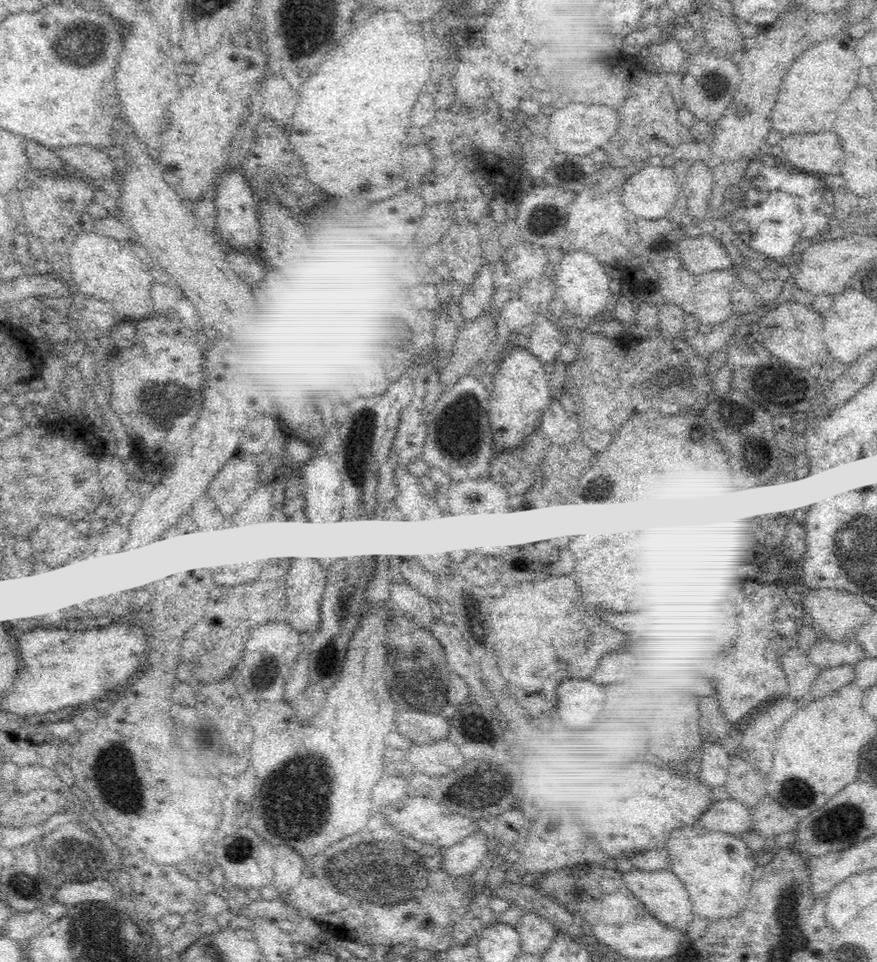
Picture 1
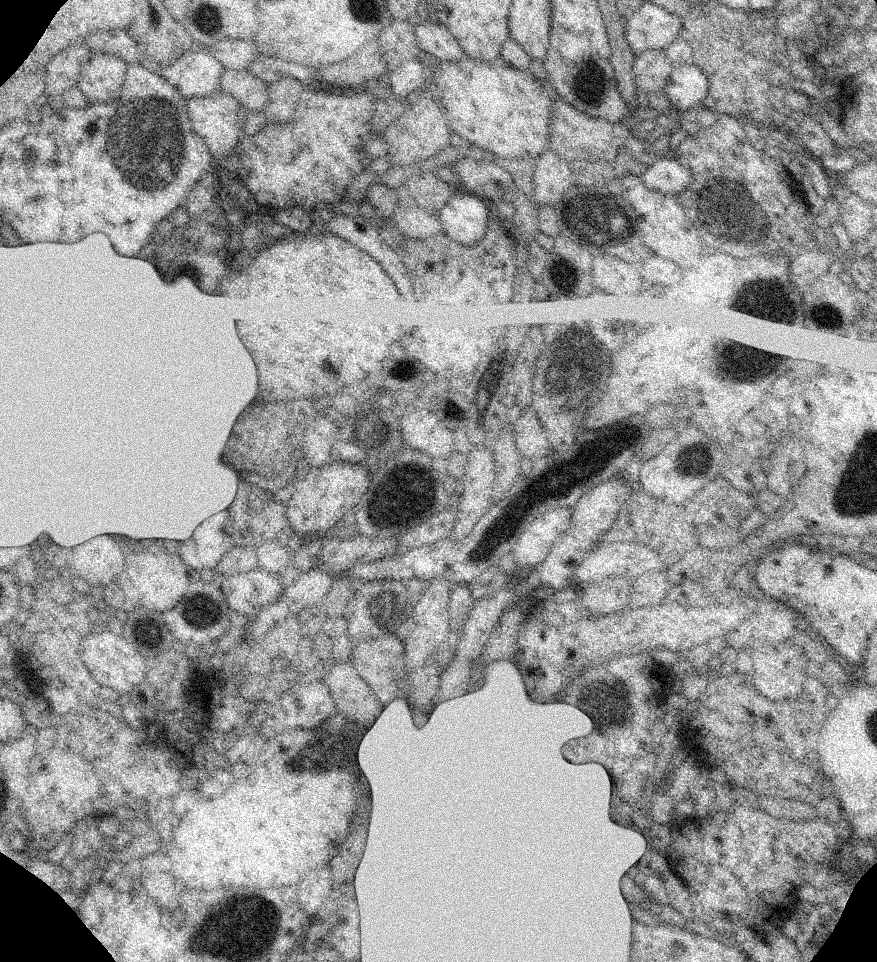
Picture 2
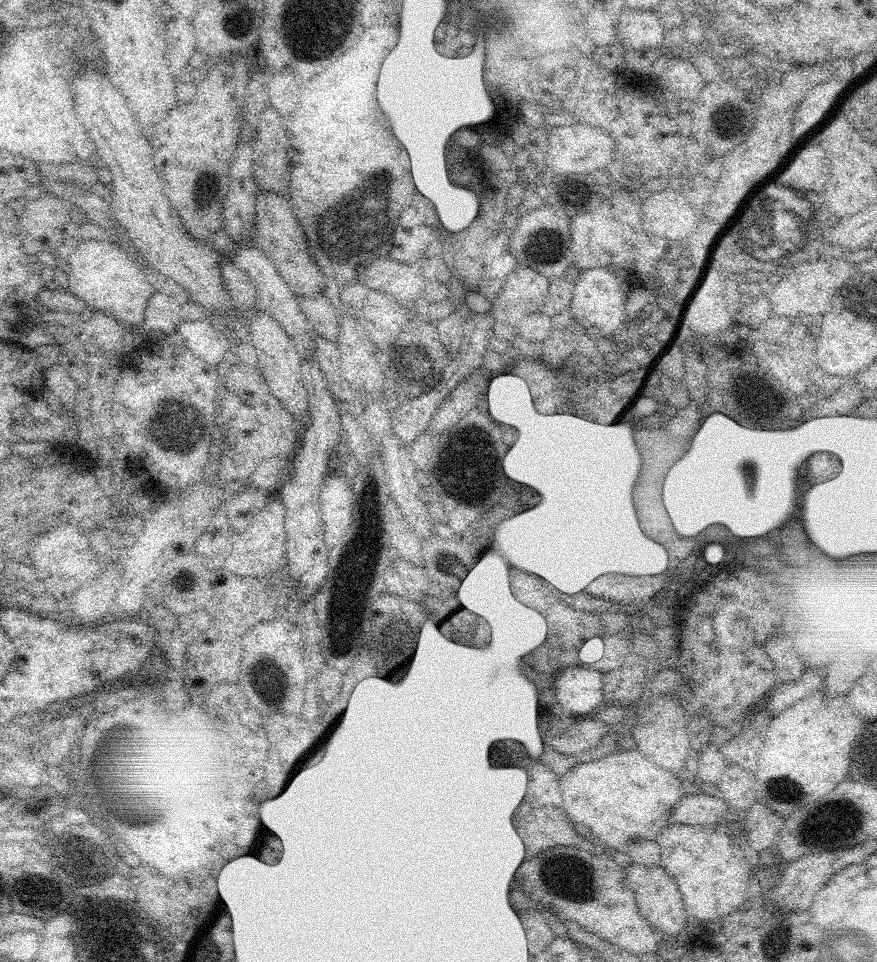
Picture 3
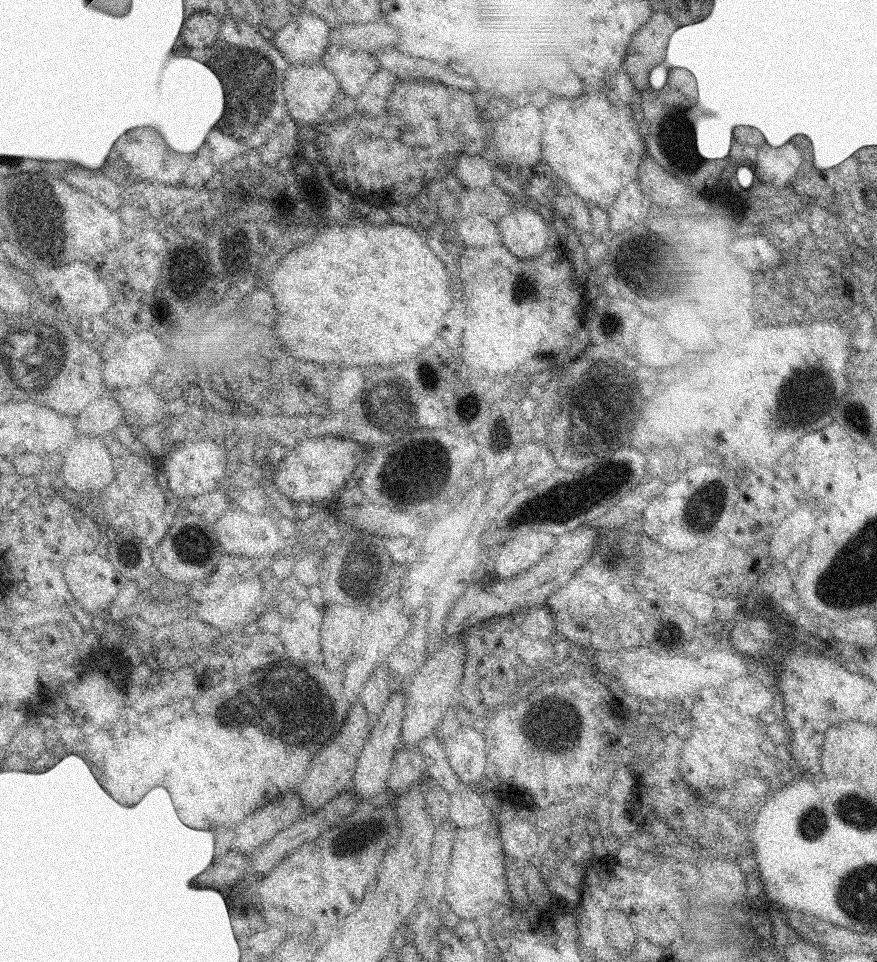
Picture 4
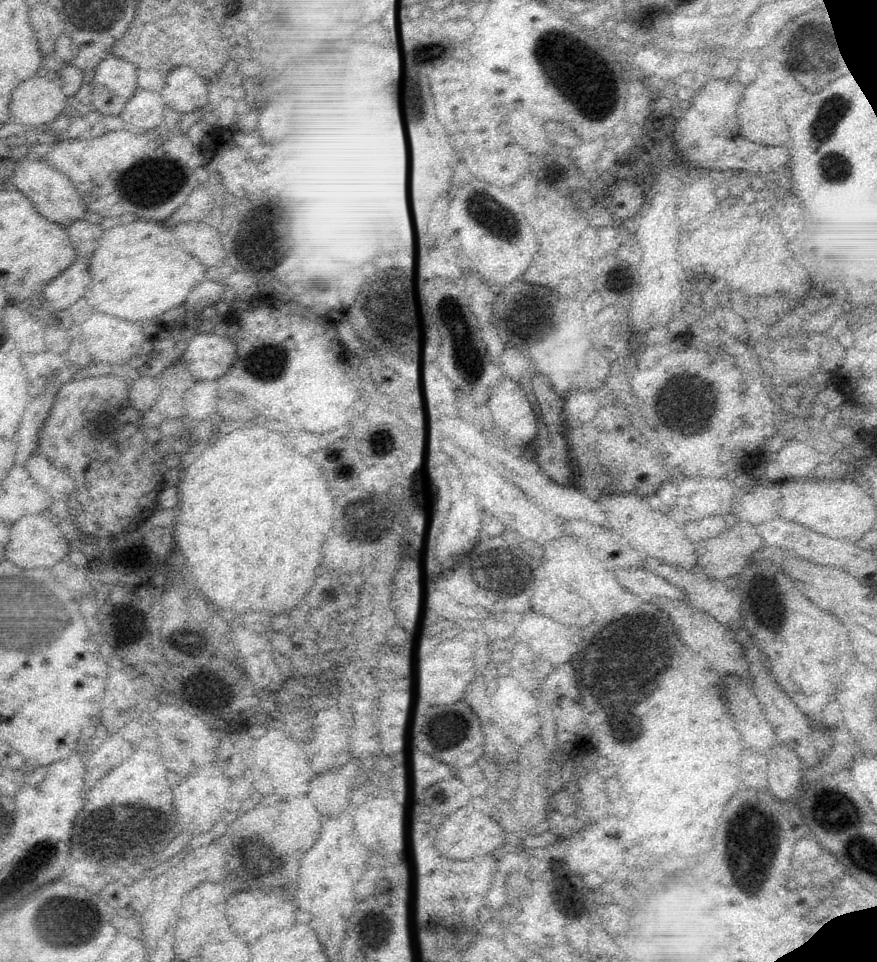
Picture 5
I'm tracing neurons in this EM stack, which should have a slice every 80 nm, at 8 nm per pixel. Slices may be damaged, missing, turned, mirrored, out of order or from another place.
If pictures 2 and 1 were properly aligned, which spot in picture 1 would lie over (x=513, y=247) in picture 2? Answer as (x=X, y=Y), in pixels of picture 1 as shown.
(x=528, y=716)

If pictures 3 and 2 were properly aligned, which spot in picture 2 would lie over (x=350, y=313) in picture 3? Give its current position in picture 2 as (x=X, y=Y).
(x=400, y=681)

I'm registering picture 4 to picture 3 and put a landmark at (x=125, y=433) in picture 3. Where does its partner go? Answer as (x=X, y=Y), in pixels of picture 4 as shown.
(x=587, y=767)

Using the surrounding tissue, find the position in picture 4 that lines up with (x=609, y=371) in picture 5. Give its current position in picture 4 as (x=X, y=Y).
(x=576, y=640)

